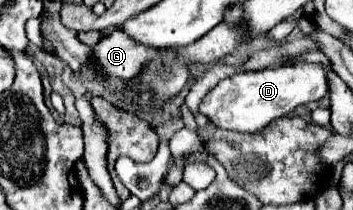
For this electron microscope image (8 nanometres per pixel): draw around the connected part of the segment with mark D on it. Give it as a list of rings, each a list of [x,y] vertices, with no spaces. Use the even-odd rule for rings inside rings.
[[[314,63],[276,65],[262,71],[248,71],[220,81],[200,103],[200,113],[218,129],[236,133],[258,133],[272,121],[286,117],[298,105],[318,101],[328,93],[326,71]]]

